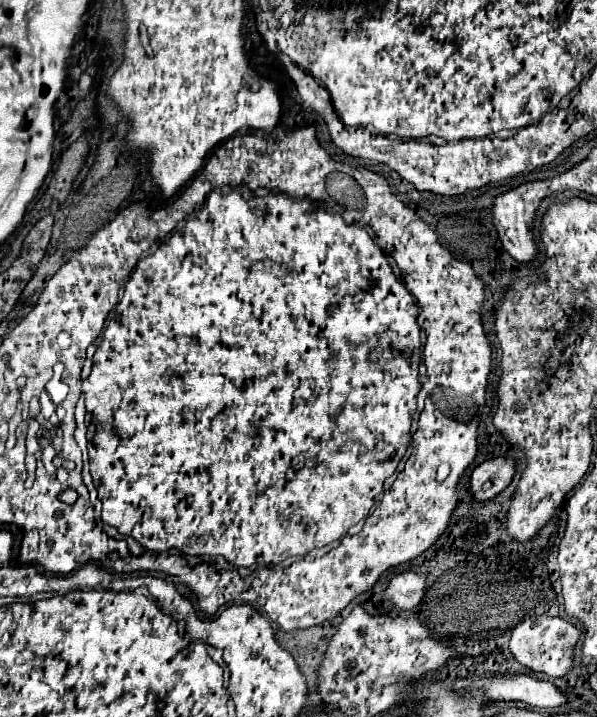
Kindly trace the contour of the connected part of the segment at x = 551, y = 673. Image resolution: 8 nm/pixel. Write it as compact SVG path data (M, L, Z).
M535 616L535 618L527 618L523 620L511 634L511 642L509 642L509 650L515 656L515 660L533 670L533 672L543 672L549 678L563 678L567 676L567 672L573 666L573 650L575 644L581 638L581 630L563 620L563 618L553 618L553 616Z

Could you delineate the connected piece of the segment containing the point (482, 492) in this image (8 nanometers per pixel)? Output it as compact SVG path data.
M493 458L479 464L471 474L471 494L475 500L489 500L501 494L515 476L513 458Z

